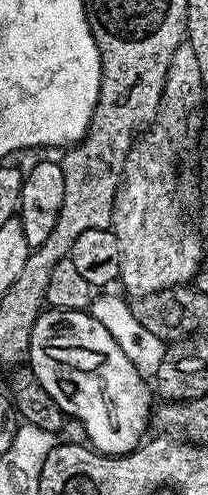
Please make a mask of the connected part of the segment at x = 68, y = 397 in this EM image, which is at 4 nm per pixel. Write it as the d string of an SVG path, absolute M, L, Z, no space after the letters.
M42 310L32 327L27 361L62 412L83 423L94 450L114 456L127 455L137 449L151 419L143 377L105 325L90 312Z

